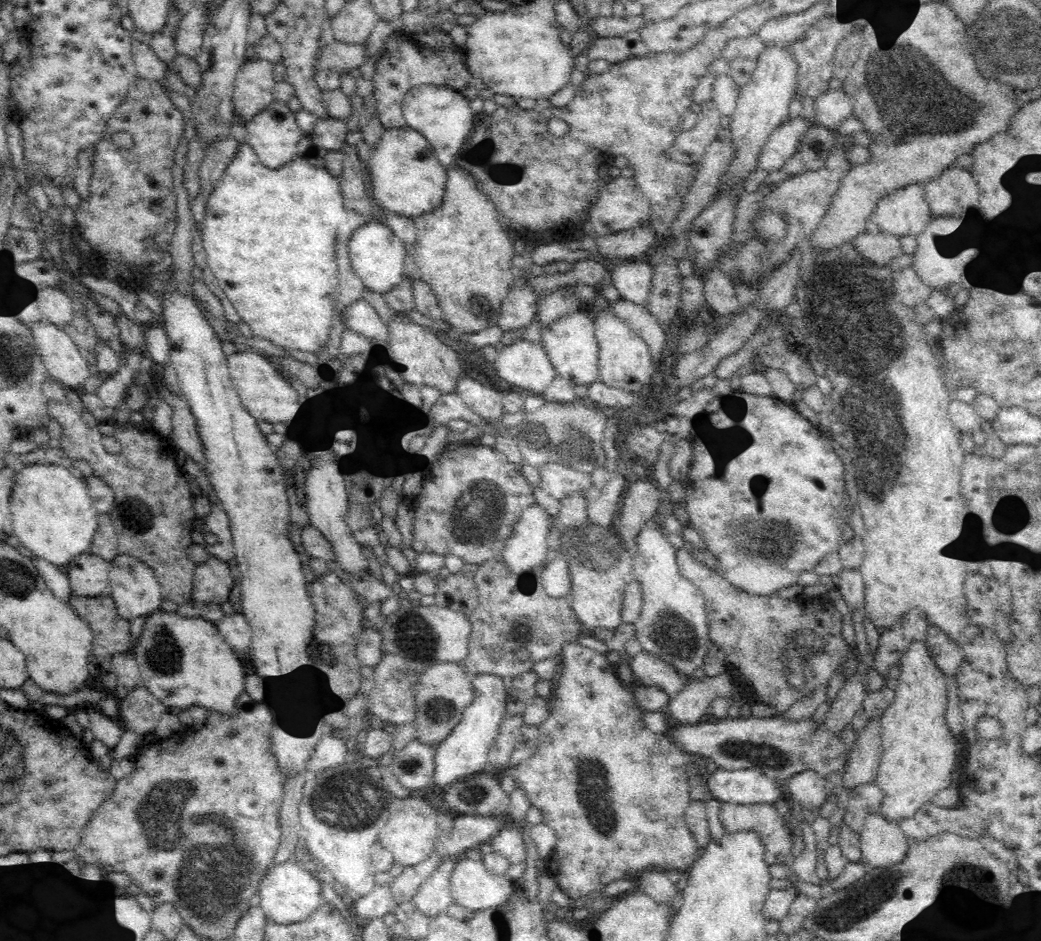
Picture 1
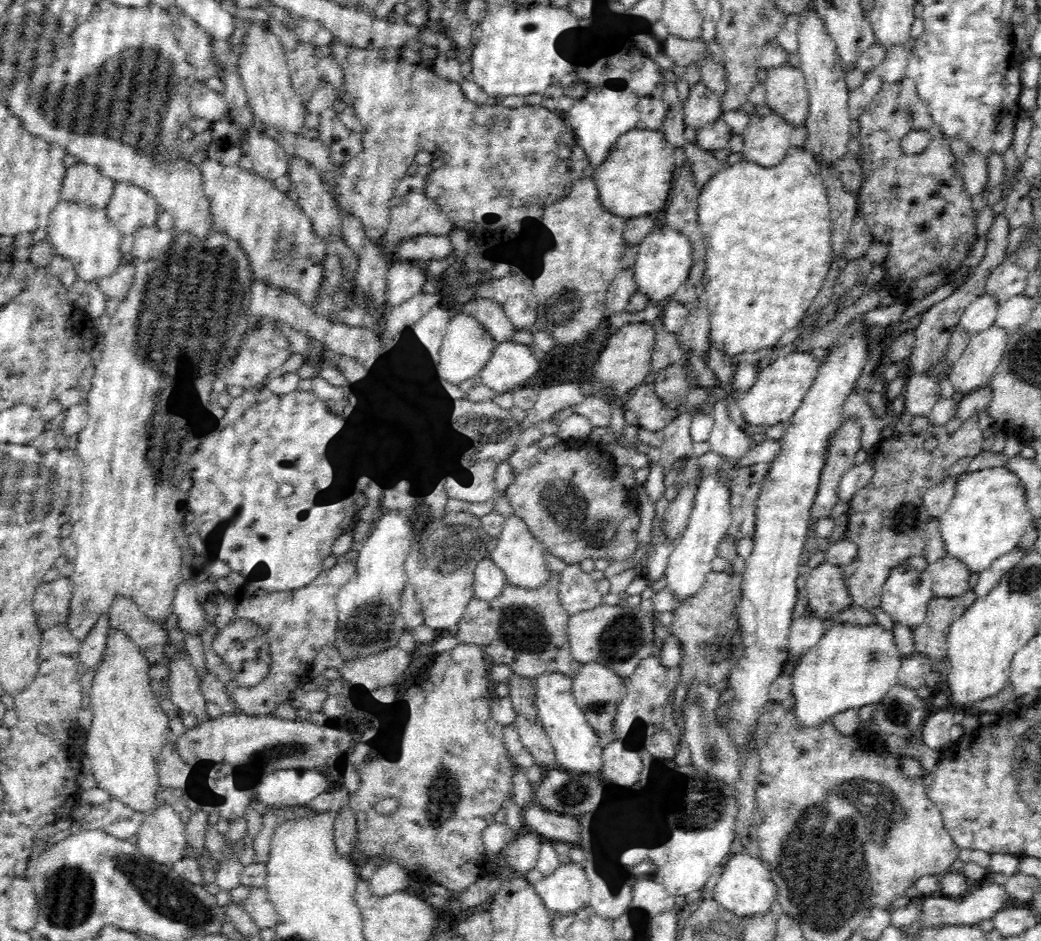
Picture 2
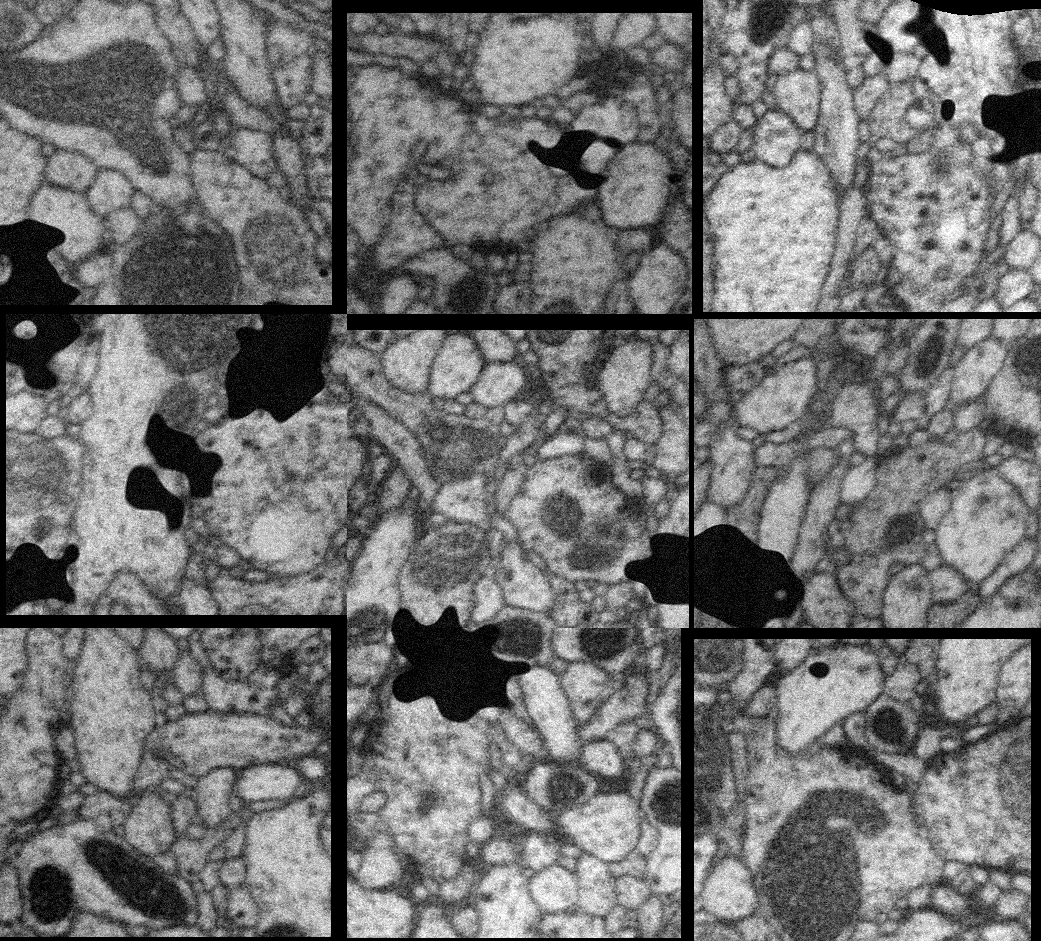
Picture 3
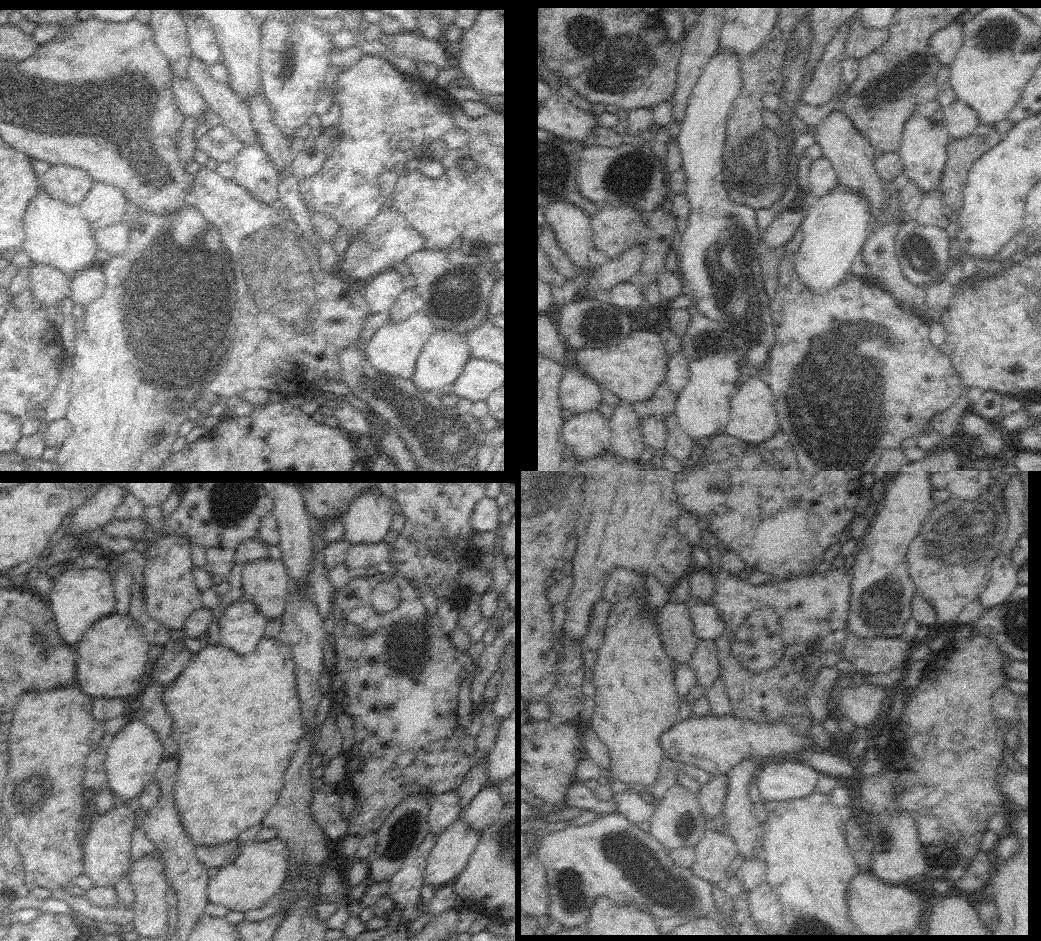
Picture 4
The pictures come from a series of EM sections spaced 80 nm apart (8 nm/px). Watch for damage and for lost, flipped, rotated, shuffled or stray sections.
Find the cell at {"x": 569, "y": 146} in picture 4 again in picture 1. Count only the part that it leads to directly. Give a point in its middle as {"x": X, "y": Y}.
{"x": 517, "y": 624}

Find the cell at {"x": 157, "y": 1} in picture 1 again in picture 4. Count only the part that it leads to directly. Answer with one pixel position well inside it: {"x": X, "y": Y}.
{"x": 368, "y": 520}

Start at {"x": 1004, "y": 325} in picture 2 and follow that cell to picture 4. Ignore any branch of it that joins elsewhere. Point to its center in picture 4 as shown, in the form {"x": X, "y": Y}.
{"x": 483, "y": 811}

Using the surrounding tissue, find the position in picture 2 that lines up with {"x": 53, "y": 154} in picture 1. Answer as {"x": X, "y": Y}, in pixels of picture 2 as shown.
{"x": 987, "y": 154}

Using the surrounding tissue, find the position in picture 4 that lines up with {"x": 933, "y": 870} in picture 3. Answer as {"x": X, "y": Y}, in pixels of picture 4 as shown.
{"x": 961, "y": 396}

